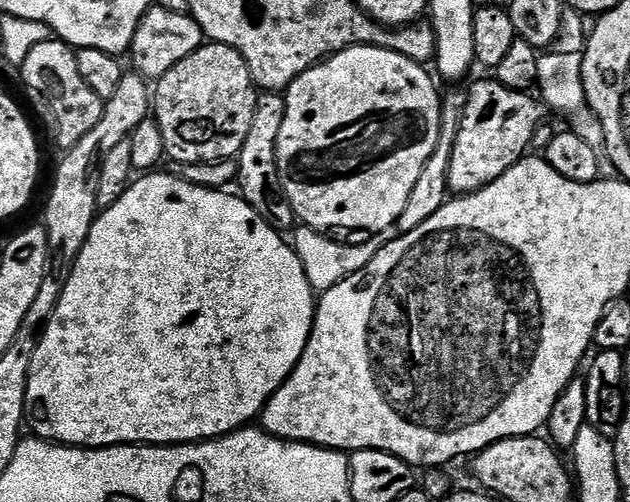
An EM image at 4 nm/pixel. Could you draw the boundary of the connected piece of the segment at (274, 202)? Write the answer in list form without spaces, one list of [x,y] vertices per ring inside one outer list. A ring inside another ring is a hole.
[[[260,93],[255,99],[253,124],[249,128],[249,136],[245,136],[245,144],[237,155],[238,193],[273,229],[280,232],[294,231],[297,226],[295,209],[283,187],[283,177],[279,171],[279,161],[277,160],[277,140],[281,132],[281,124],[285,124],[286,107],[287,100],[282,93]]]

